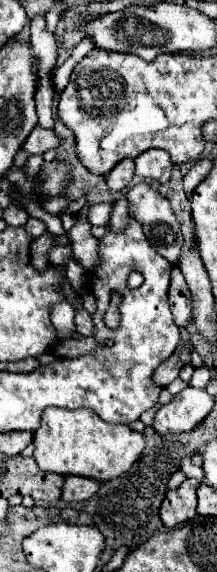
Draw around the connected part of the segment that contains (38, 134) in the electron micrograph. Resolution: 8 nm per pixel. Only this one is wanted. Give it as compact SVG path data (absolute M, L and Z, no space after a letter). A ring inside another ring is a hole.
M36 125L22 147L24 147L24 151L28 151L30 155L32 155L32 153L40 153L40 155L42 155L44 151L56 149L56 147L60 147L60 145L62 145L62 139L58 137L58 133L56 133L54 129L52 129L52 131L46 131L44 127Z

